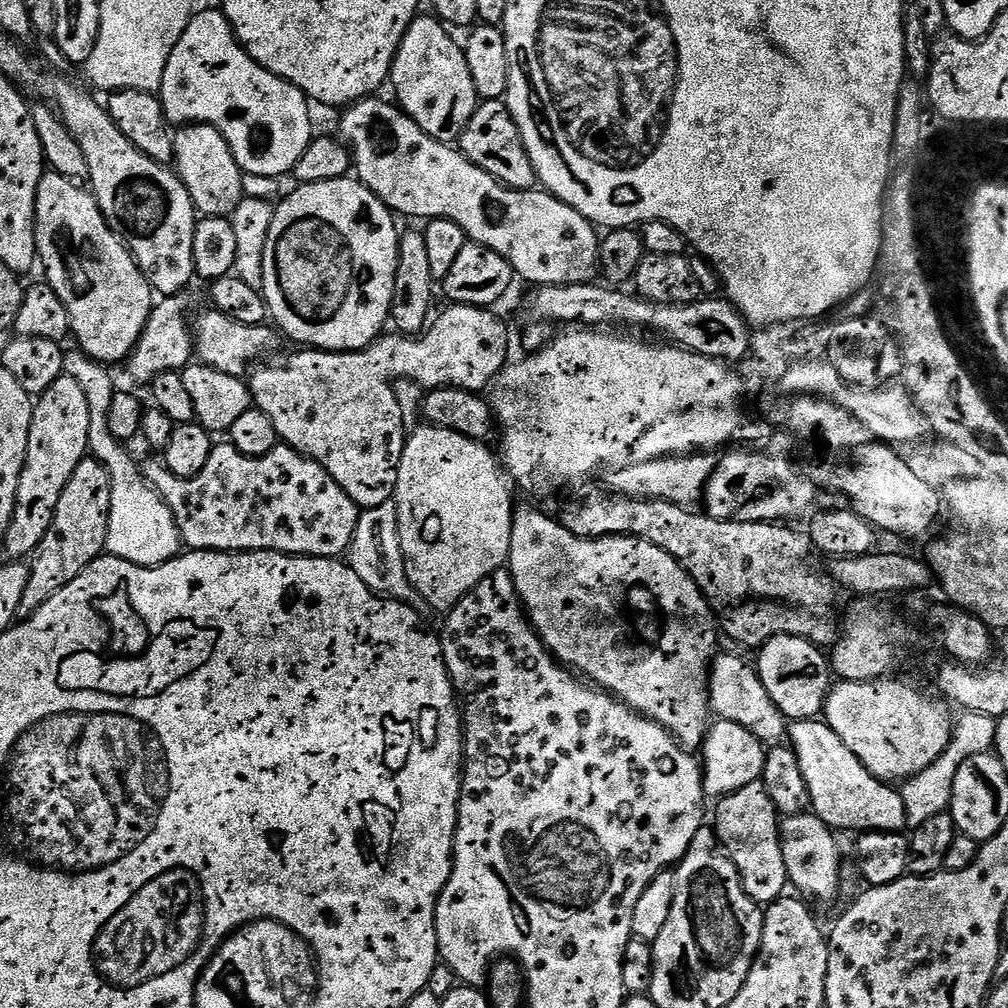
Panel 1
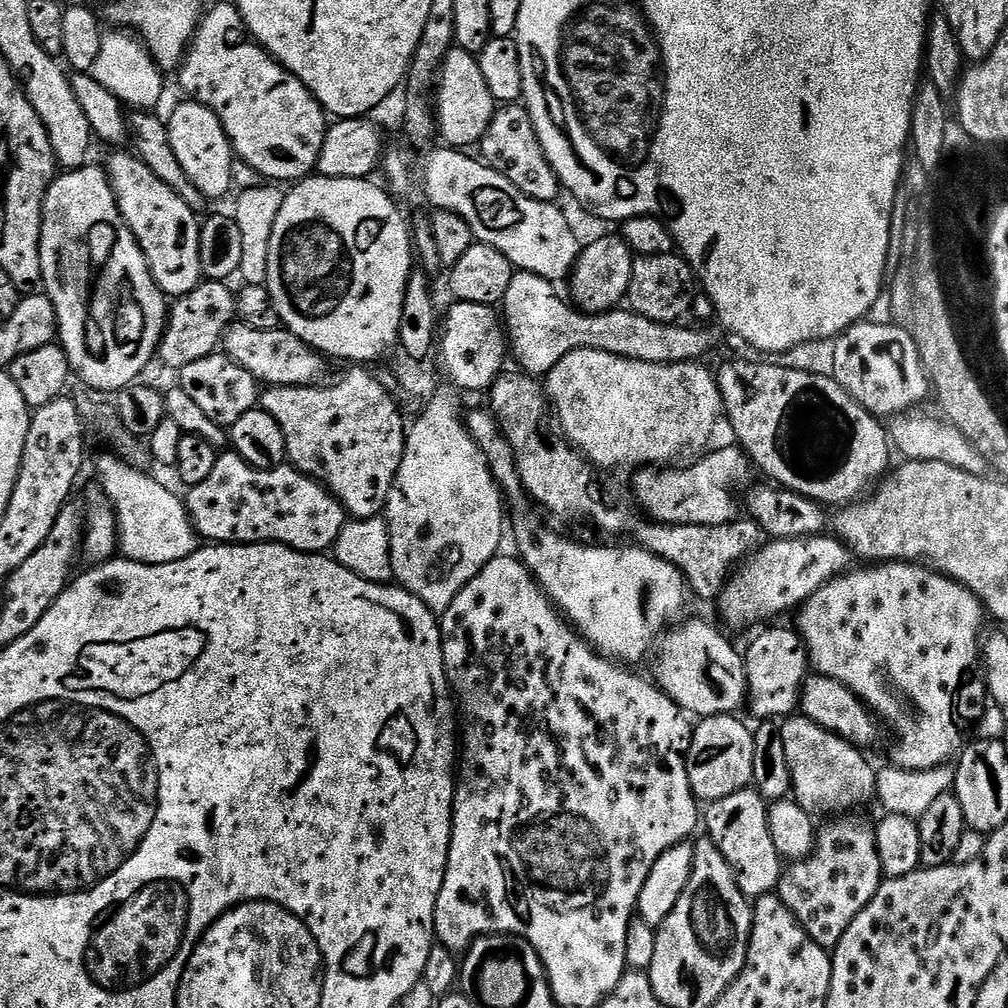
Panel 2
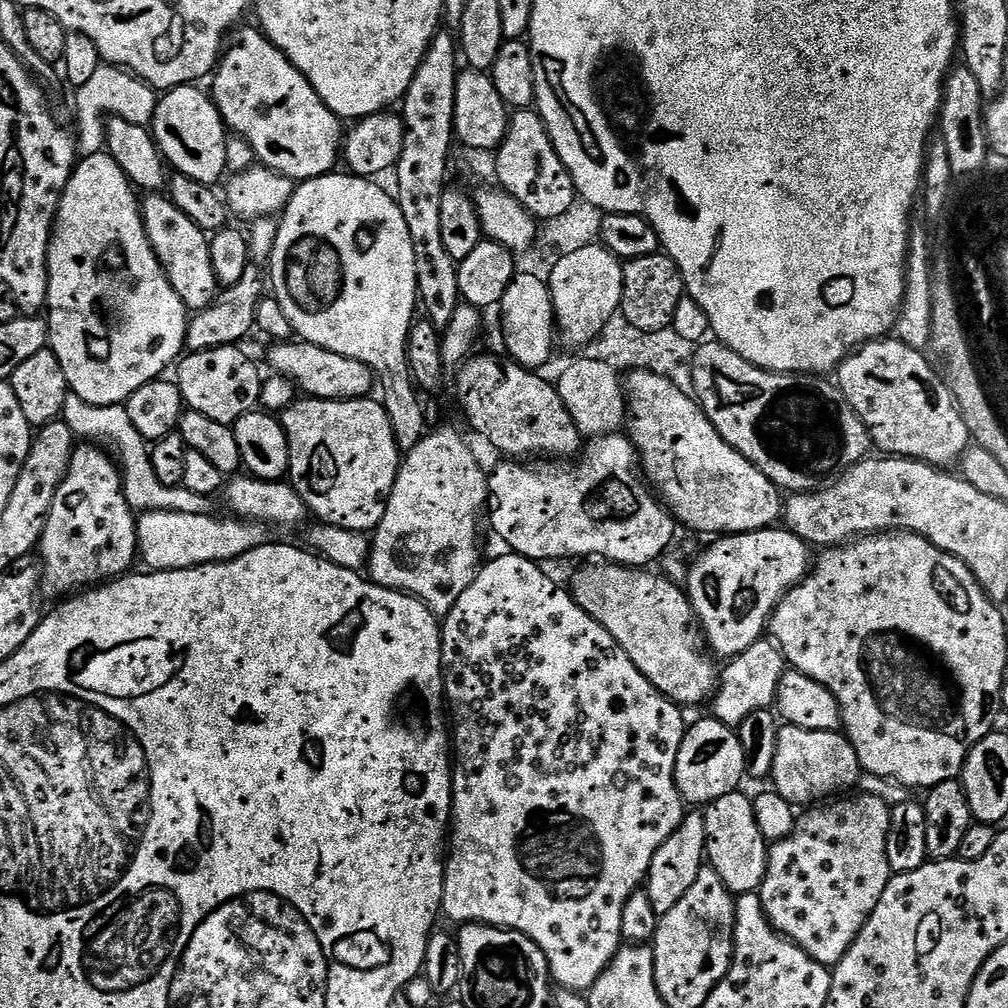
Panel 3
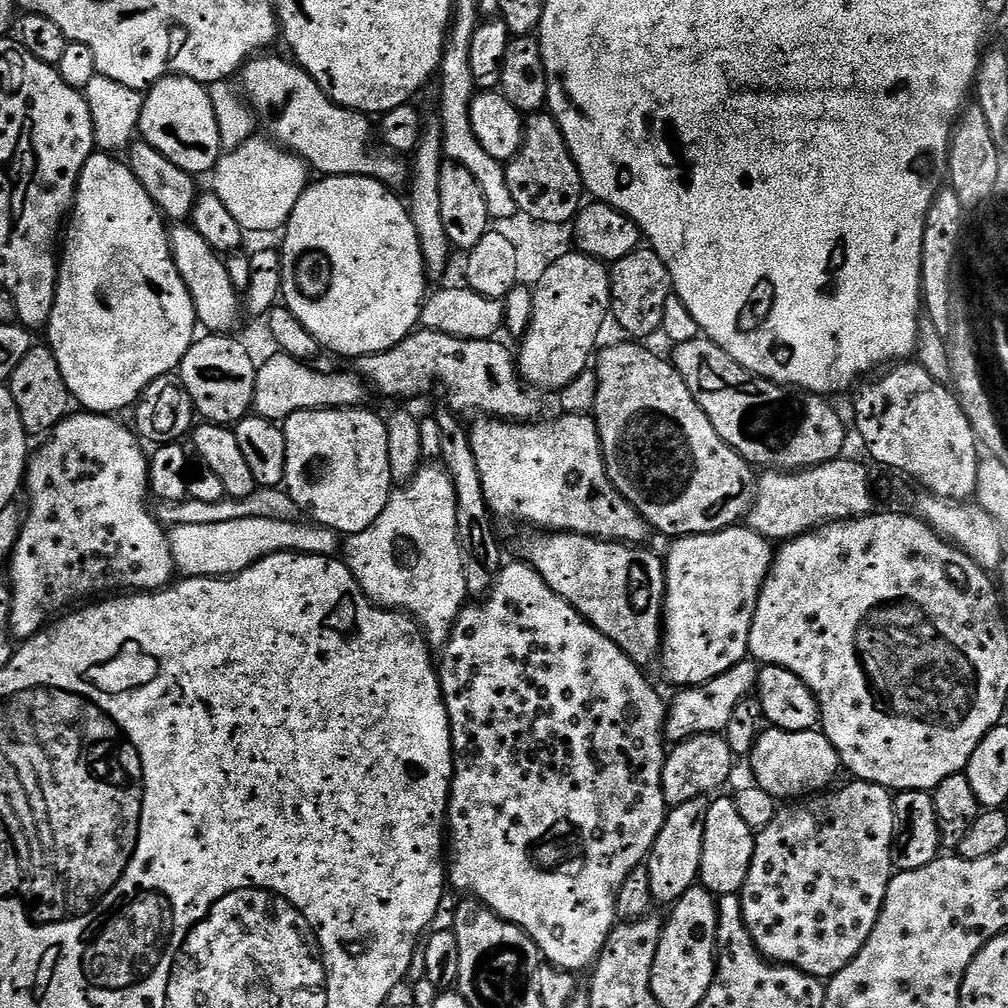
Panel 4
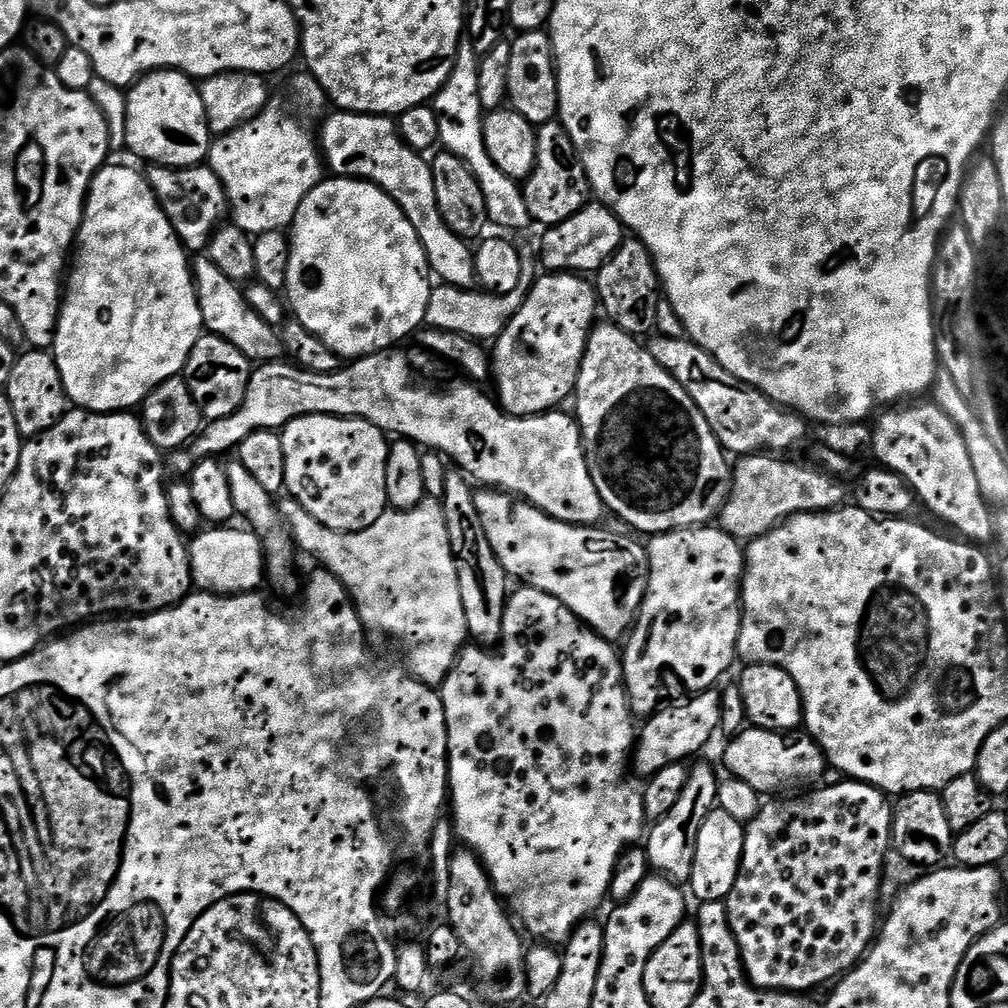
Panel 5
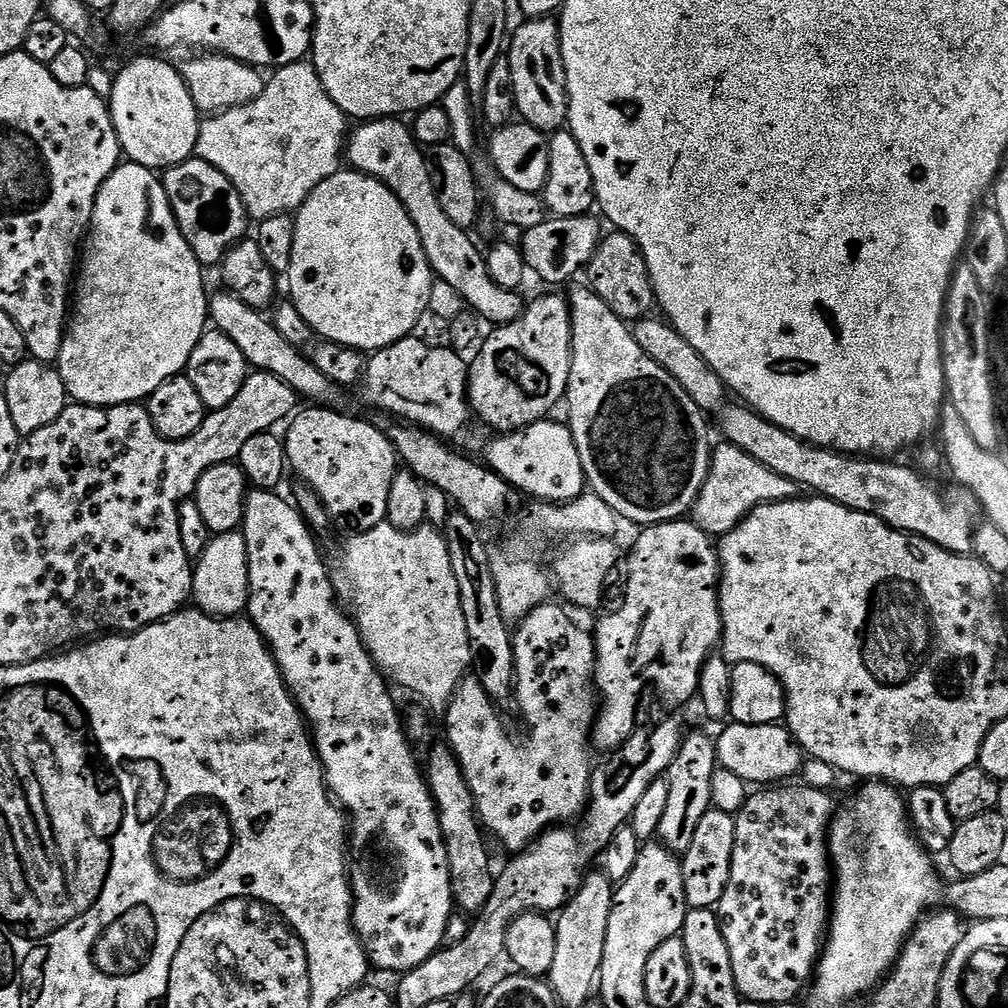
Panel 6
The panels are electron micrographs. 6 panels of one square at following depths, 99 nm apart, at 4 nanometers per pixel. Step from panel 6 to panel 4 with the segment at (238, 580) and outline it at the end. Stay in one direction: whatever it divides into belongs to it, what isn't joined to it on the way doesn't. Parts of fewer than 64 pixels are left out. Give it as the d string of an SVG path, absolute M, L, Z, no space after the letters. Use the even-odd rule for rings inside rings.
M238 518L234 522L217 522L215 526L175 526L168 537L168 545L172 548L176 572L184 578L189 576L233 576L275 552L301 552L307 556L336 556L341 551L341 537L332 528L323 528L315 522L300 523L299 519L278 522L274 518Z

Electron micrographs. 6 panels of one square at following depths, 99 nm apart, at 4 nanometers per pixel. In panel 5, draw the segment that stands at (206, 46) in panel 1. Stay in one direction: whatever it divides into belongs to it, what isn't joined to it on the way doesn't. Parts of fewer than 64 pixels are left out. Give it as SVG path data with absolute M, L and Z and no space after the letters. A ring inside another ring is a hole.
M333 111L333 116L318 128L322 159L336 176L369 180L377 184L410 218L418 242L426 250L428 267L437 281L456 288L472 288L477 283L474 248L465 237L454 234L438 210L438 194L434 194L432 165L421 153L415 152L402 137L397 121L390 116L365 112Z

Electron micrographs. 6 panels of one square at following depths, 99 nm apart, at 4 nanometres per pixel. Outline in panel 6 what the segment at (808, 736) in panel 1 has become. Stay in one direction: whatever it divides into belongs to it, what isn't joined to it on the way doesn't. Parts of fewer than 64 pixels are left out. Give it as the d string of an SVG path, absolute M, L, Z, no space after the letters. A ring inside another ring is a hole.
M735 722L729 723L721 736L715 737L716 758L719 767L738 774L749 786L776 786L788 782L792 775L801 771L806 759L803 748L797 744L791 732L783 723L746 726Z

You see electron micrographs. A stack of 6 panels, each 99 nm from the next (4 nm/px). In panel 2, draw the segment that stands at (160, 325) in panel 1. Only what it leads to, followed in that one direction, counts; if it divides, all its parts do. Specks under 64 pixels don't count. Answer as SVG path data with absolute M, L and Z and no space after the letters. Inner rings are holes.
M204 280L190 294L179 297L171 305L168 313L168 323L164 326L164 337L160 340L158 360L161 360L168 368L179 370L190 366L190 362L198 362L198 358L206 358L213 355L221 347L224 333L232 327L237 319L236 292L228 289L229 285L223 280Z

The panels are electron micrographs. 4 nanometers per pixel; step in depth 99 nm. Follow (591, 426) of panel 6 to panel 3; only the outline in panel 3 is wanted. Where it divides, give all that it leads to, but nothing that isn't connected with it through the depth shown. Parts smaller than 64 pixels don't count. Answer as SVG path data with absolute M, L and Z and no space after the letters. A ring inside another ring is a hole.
M640 368L627 373L626 435L636 448L645 481L672 513L677 525L685 524L692 532L735 534L773 527L783 517L785 497L781 489L721 438L699 403L674 380Z

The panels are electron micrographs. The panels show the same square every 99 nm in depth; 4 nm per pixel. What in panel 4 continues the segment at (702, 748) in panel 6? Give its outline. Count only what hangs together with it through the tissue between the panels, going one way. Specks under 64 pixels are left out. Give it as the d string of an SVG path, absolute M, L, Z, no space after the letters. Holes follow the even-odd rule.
M699 796L690 802L675 805L665 815L664 825L654 838L654 846L648 852L646 867L650 874L650 890L657 905L671 906L686 890L697 887L702 862L702 842L706 834L706 814L709 801Z

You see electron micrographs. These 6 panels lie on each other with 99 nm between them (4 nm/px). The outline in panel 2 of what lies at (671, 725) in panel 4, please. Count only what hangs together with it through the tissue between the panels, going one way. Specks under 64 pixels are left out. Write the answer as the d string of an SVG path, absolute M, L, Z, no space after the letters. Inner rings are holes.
M789 628L766 629L761 636L753 638L748 652L746 648L743 653L748 683L746 708L747 711L752 711L760 722L791 717L797 711L804 680L810 675L808 649L805 648L799 631Z

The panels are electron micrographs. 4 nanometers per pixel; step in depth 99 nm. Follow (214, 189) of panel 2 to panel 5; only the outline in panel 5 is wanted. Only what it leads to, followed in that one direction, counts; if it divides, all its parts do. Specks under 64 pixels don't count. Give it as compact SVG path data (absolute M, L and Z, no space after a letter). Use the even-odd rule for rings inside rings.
M160 68L156 72L146 72L131 88L127 89L126 96L128 101L124 104L124 140L128 143L128 148L136 156L141 156L152 166L163 166L166 168L194 168L203 165L208 159L208 153L212 151L212 141L214 135L207 126L206 110L203 108L200 89L197 81L193 77L186 75L185 72L177 72L175 68Z

